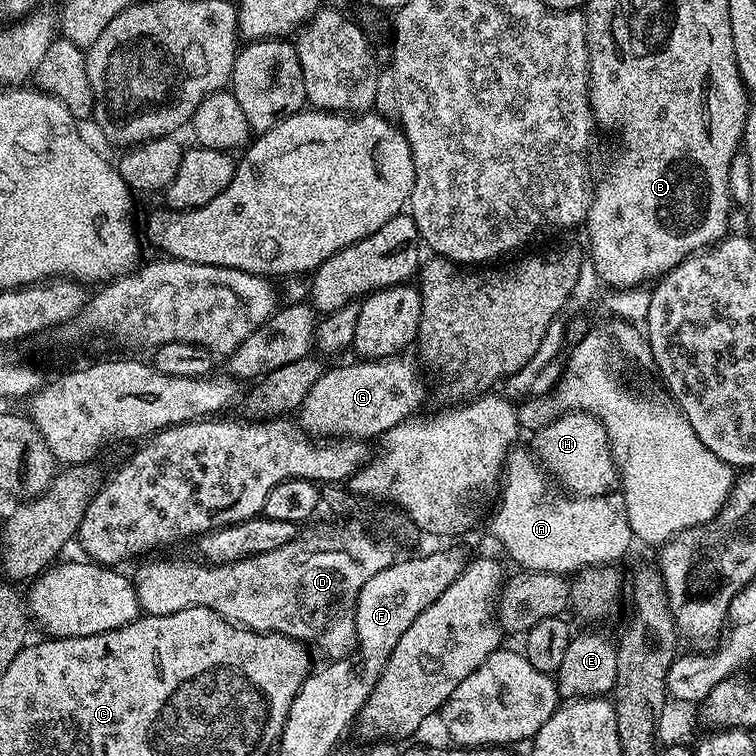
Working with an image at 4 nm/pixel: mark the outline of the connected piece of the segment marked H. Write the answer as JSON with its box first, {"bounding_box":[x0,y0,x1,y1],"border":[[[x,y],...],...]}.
{"bounding_box":[533,412,618,497],"border":[[[568,412],[558,417],[550,426],[535,433],[533,440],[537,459],[546,465],[554,480],[560,480],[567,493],[596,497],[605,496],[615,489],[618,482],[616,464],[609,452],[605,428],[592,415],[585,412]]]}

